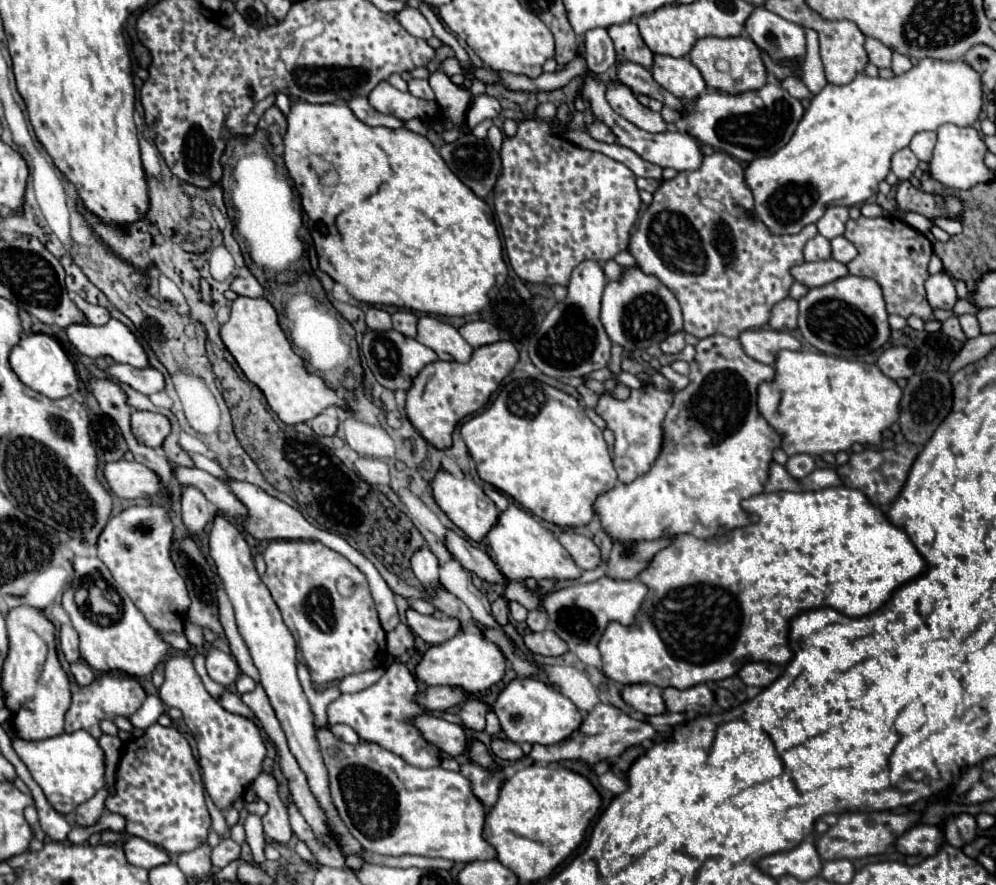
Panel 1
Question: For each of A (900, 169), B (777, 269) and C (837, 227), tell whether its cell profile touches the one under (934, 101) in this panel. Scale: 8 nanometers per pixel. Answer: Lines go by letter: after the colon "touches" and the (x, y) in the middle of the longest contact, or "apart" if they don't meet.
A: touches (894, 154)
B: touches (762, 220)
C: touches (827, 208)

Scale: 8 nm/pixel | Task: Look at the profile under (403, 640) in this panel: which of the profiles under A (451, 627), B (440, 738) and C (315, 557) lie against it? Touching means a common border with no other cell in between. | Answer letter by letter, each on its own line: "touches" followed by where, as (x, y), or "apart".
A: touches (410, 630)
B: apart
C: touches (386, 643)

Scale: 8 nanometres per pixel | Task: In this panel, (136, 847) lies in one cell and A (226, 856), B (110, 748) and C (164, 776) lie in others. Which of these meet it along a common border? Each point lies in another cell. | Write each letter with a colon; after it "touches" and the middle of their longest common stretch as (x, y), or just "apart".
A: apart
B: apart
C: touches (153, 844)

